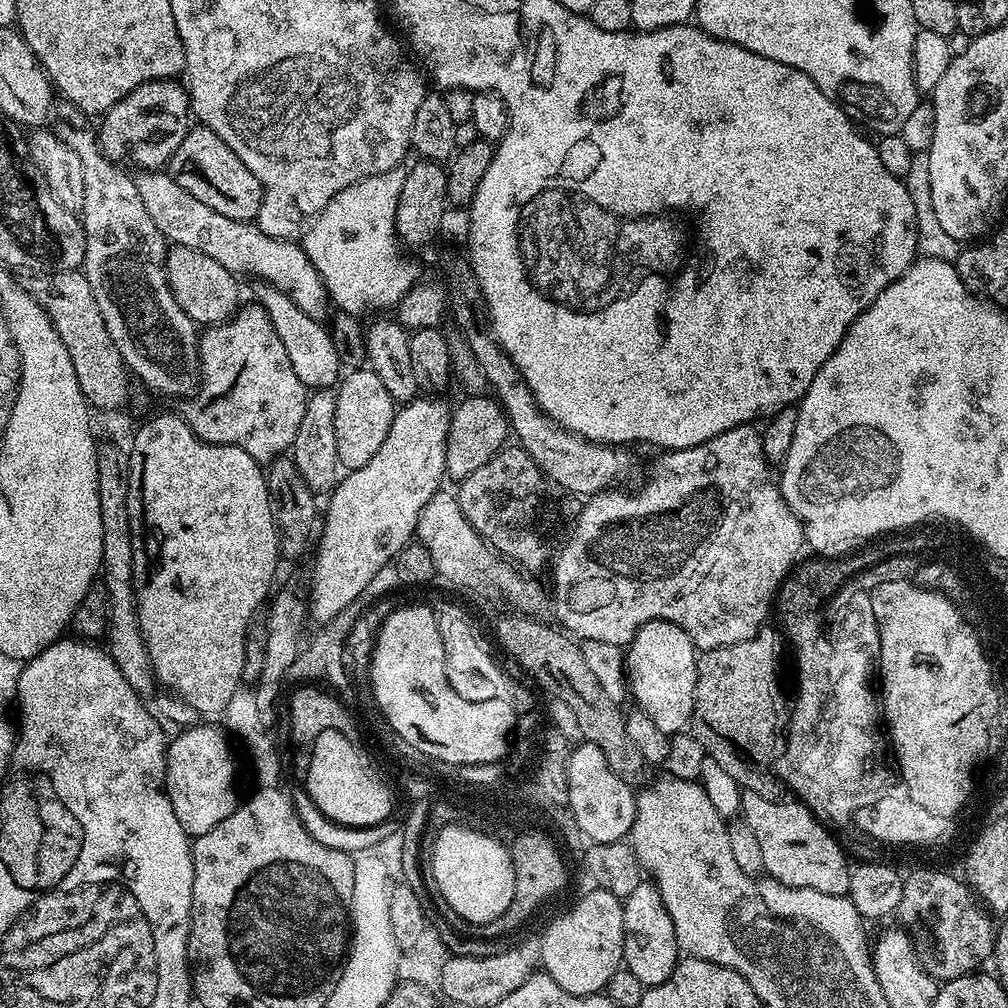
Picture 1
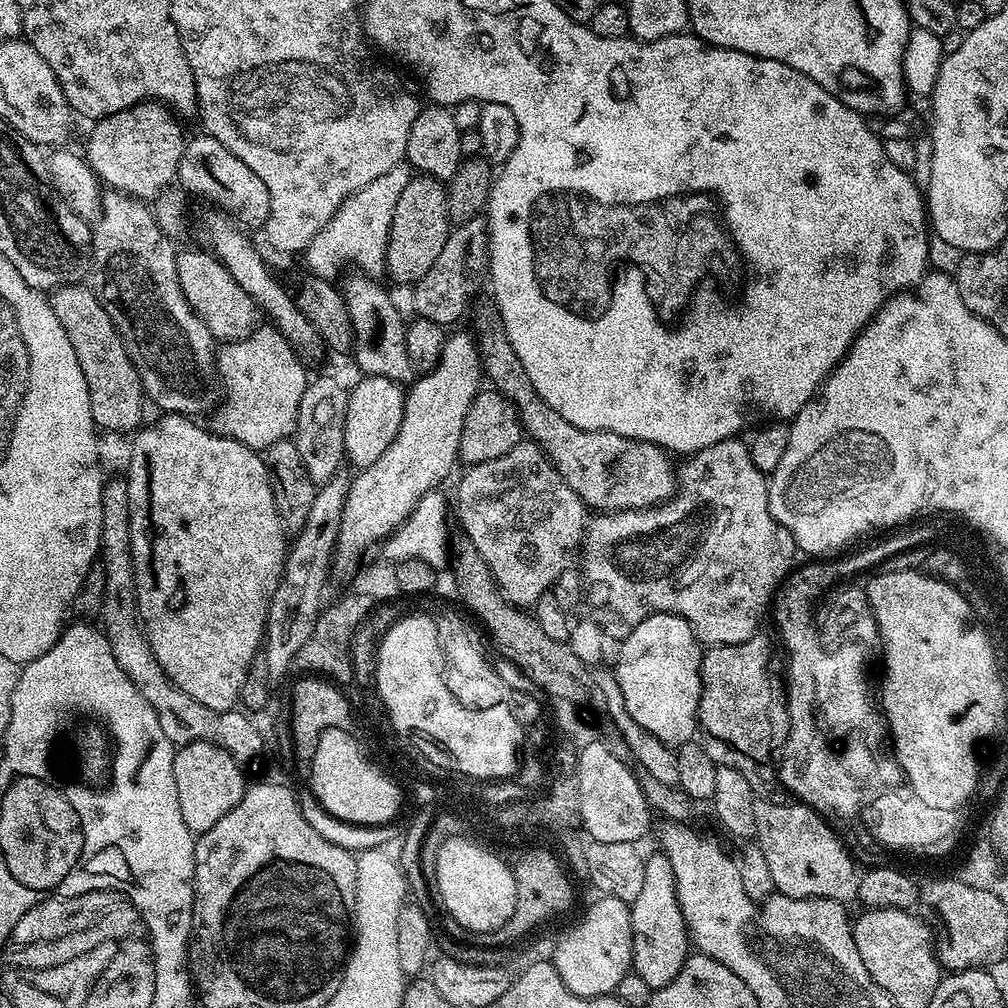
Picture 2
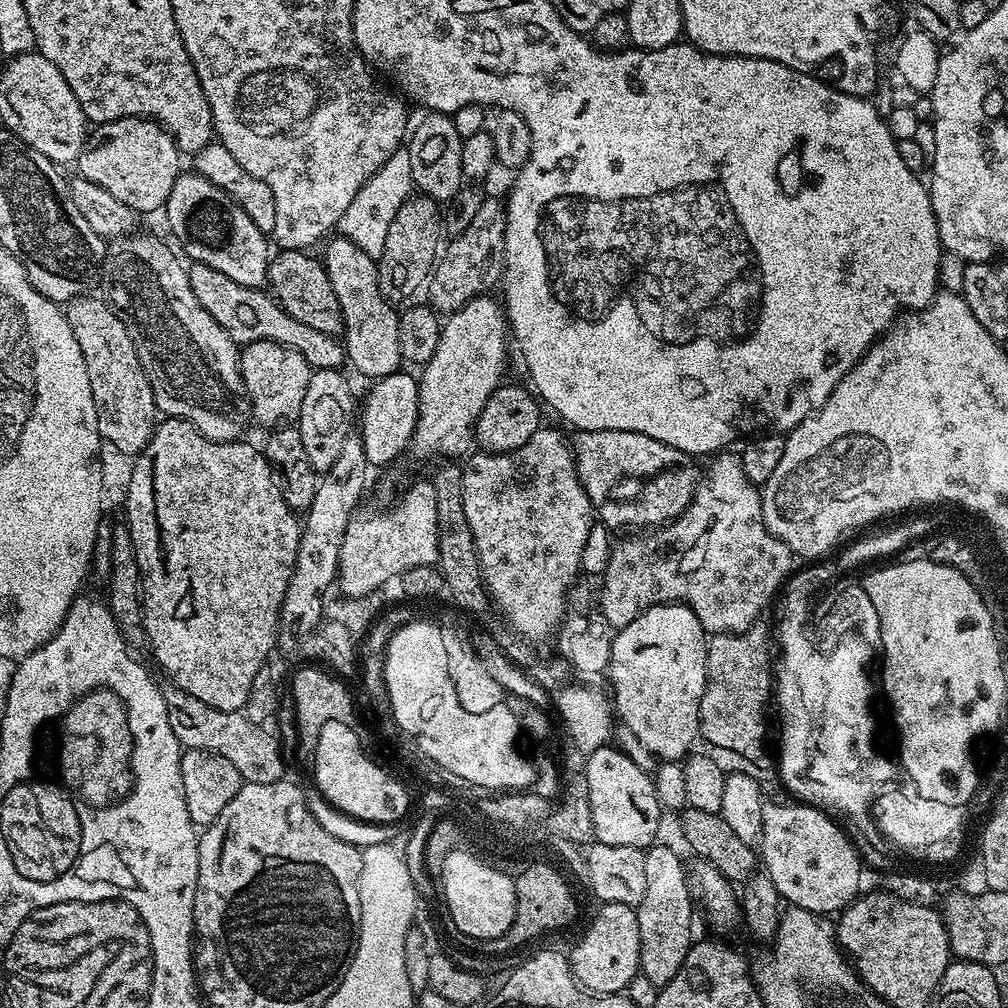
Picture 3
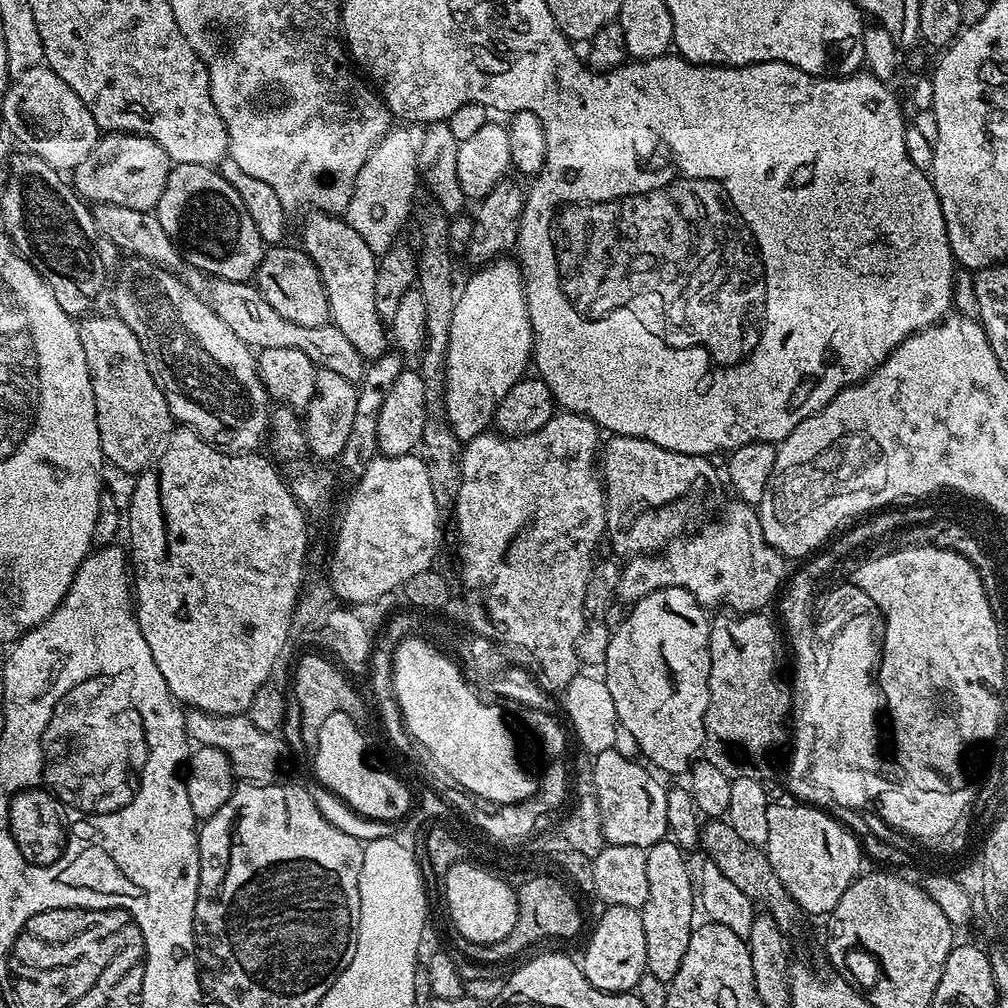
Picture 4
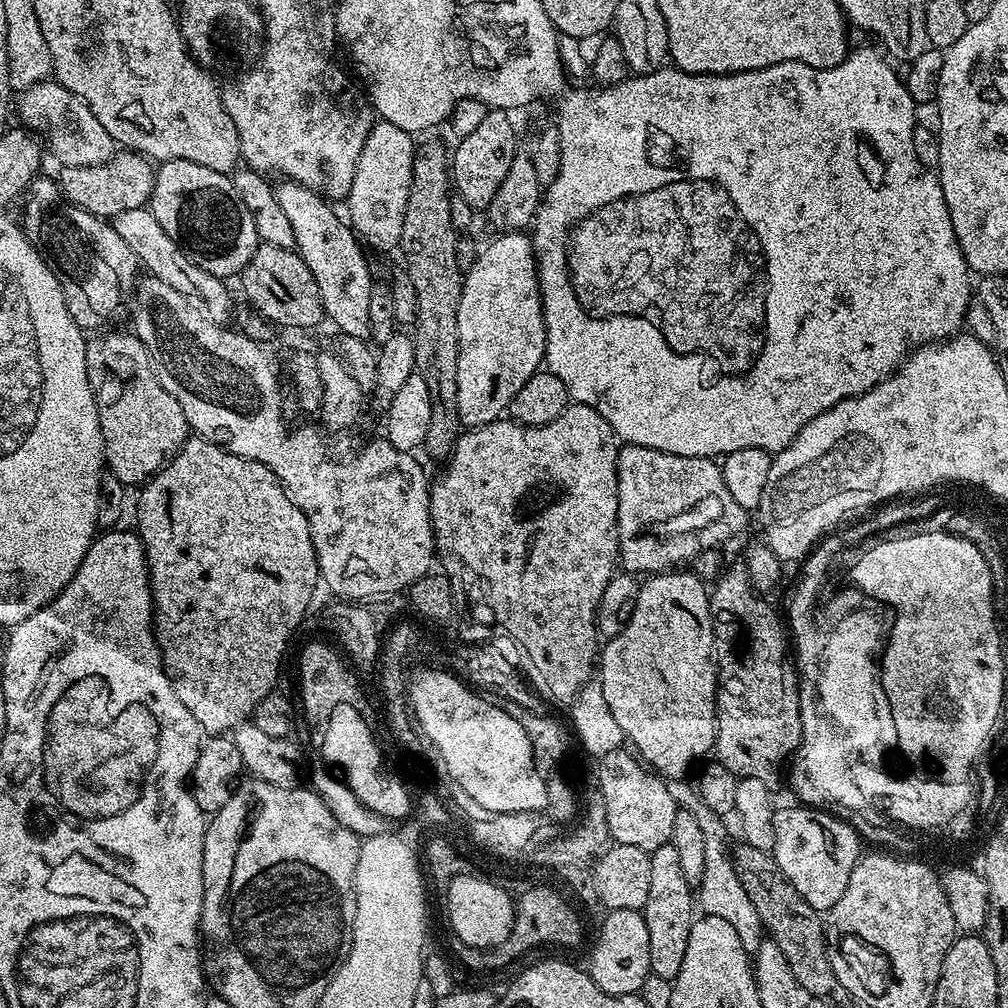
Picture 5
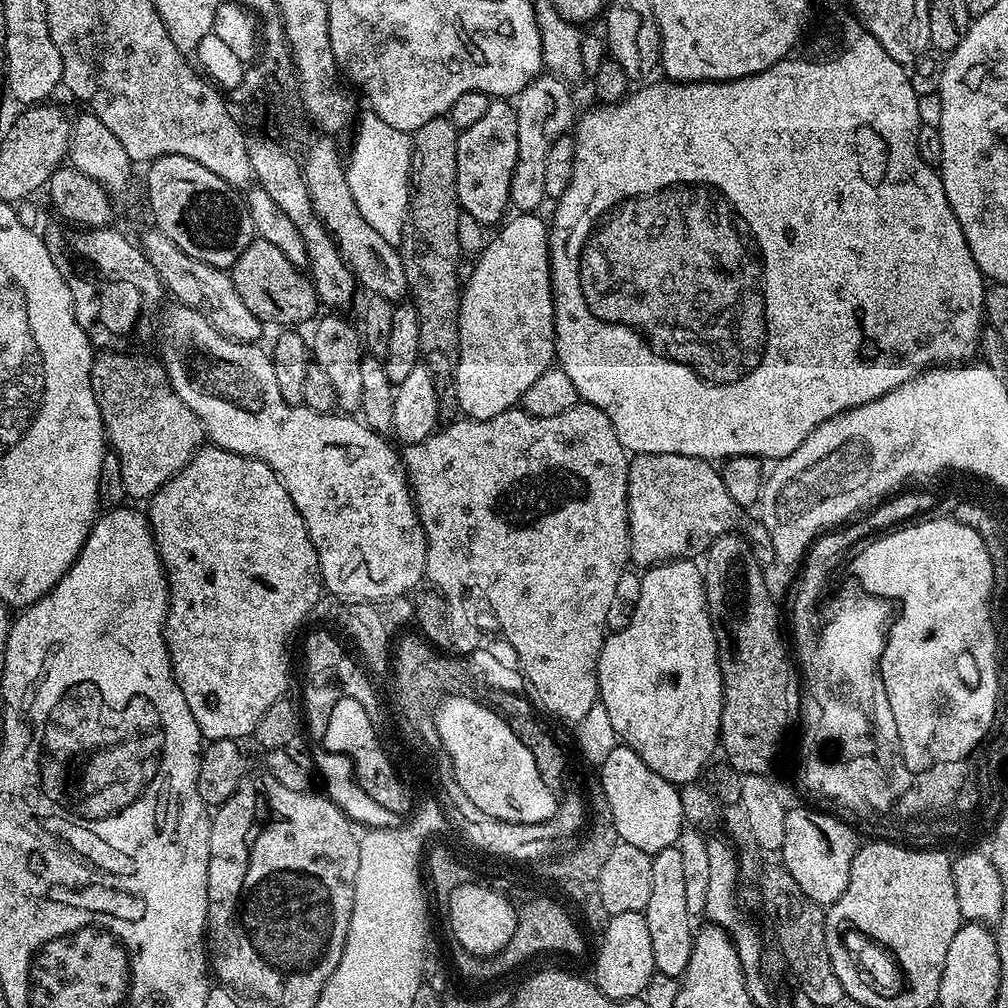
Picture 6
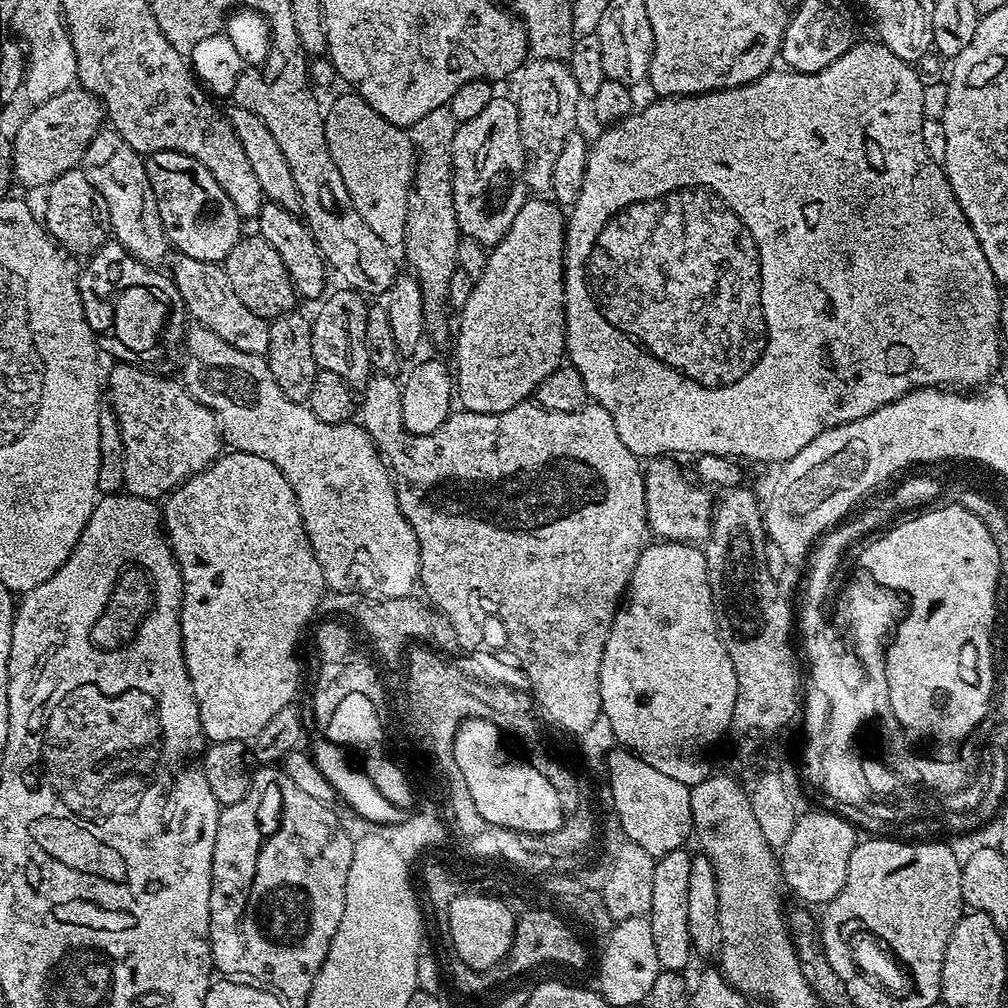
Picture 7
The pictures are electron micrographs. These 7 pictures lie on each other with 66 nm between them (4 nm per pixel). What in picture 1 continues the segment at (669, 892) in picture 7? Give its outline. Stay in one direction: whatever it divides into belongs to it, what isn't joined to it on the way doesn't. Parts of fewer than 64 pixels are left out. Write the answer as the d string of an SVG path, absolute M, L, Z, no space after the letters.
M642 882L629 896L623 897L622 903L624 905L623 967L628 968L630 974L637 976L647 987L653 988L662 982L666 982L666 978L670 978L670 974L682 956L674 934L674 922L670 922L670 914L666 914L662 894L656 889L655 883Z

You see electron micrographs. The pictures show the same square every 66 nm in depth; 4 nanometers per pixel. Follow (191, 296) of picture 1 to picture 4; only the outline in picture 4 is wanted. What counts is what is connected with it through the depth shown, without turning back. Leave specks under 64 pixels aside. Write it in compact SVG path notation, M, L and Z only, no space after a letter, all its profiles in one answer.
M224 277L215 279L214 298L212 305L215 313L230 327L235 335L242 342L246 342L253 350L263 350L273 348L274 350L302 350L310 362L316 364L317 369L335 368L342 378L356 382L364 375L366 361L364 356L354 350L354 346L346 339L346 334L338 330L334 323L323 324L322 326L298 326L298 322L286 322L282 314L277 314L274 306L262 298L262 294L257 291L255 285L245 281L228 280Z

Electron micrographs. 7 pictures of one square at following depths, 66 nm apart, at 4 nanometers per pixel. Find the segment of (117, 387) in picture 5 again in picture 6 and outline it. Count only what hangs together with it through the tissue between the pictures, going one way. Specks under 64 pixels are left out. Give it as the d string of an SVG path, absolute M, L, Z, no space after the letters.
M104 350L92 362L92 389L94 398L100 407L100 416L104 419L104 434L111 451L120 459L122 486L129 497L141 502L147 501L163 486L167 480L174 478L192 461L206 440L204 424L174 394L168 377L164 375L159 363L147 360L144 356L131 356L125 350Z

